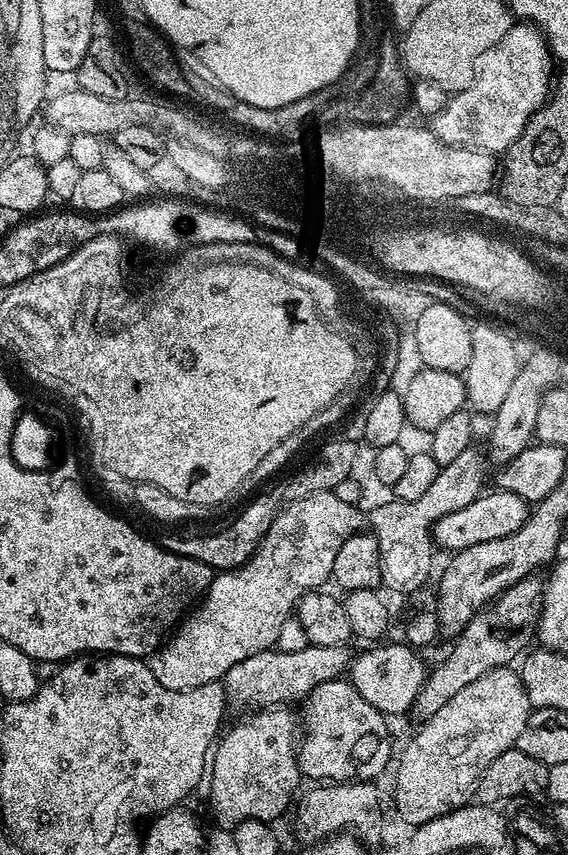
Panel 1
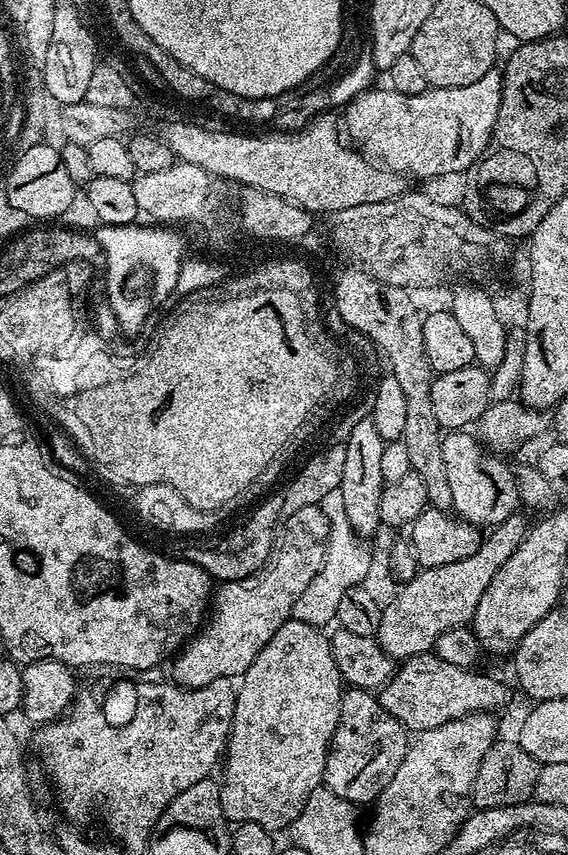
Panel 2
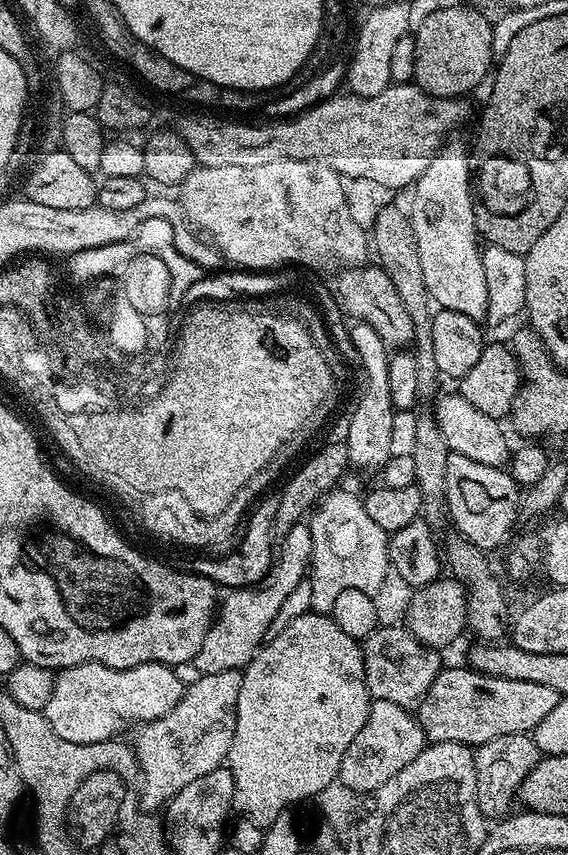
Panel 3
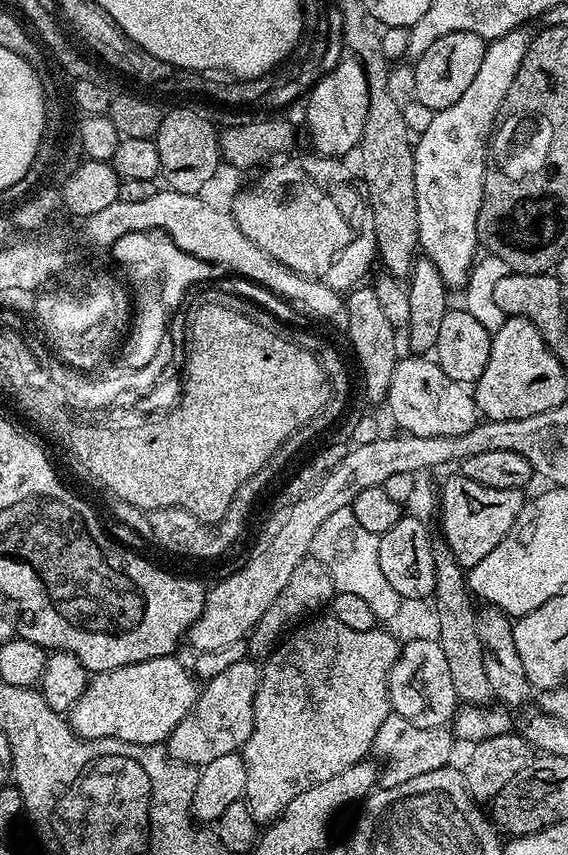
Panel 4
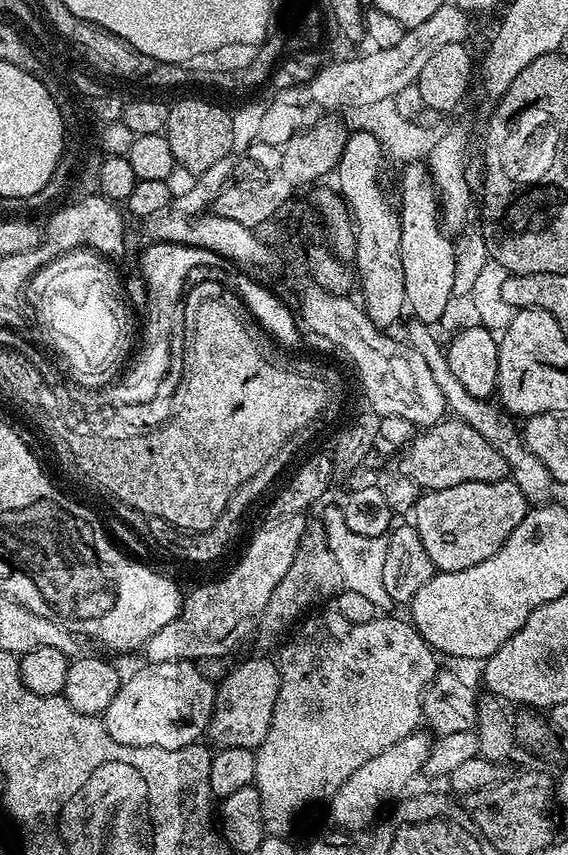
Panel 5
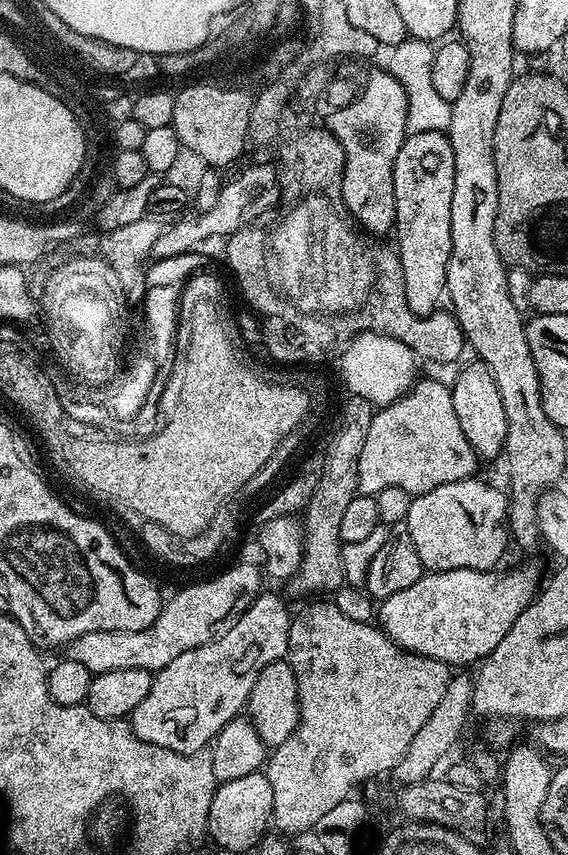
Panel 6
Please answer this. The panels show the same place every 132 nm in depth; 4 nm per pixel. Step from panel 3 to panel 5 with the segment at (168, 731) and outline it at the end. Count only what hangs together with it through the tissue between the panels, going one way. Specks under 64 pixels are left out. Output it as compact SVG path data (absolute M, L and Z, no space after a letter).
M256 654L241 662L224 676L224 681L216 684L216 701L212 707L212 717L208 722L206 736L217 749L259 748L270 728L270 718L274 712L274 702L278 700L280 670L275 659L267 660L267 655Z

